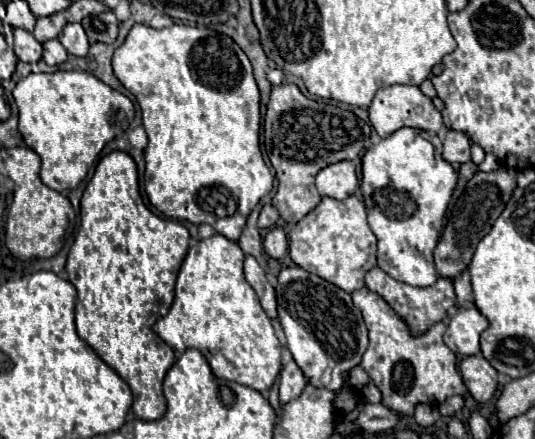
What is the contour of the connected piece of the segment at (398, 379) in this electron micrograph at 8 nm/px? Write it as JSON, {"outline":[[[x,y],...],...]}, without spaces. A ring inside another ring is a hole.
{"outline":[[[360,288],[352,294],[352,300],[354,304],[362,310],[362,316],[364,316],[364,322],[368,326],[368,332],[370,332],[370,346],[362,358],[362,368],[368,372],[370,380],[376,384],[376,388],[380,390],[382,394],[382,404],[396,412],[396,414],[404,414],[404,416],[412,416],[414,414],[414,408],[416,404],[444,404],[446,398],[458,394],[462,396],[466,392],[466,386],[462,382],[462,376],[456,368],[456,356],[454,352],[444,344],[442,336],[446,332],[446,322],[438,322],[434,324],[424,336],[418,336],[418,338],[412,338],[410,332],[408,332],[408,326],[396,316],[396,312],[380,298],[376,296],[376,292],[370,292],[368,288]]]}

